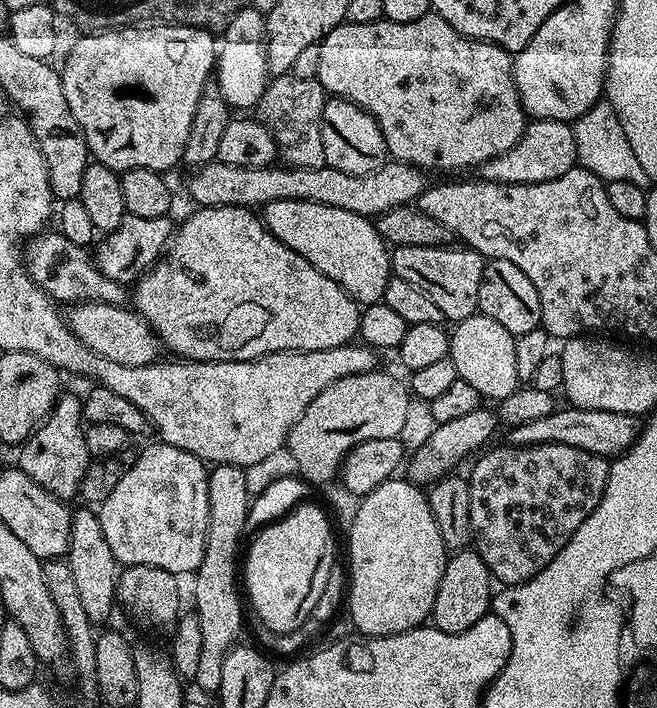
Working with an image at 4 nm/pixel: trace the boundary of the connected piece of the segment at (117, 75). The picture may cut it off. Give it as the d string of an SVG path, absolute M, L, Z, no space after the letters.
M169 24L125 26L77 37L64 60L60 81L66 102L70 102L74 118L78 118L89 153L118 174L135 168L164 174L167 168L179 165L184 158L186 138L190 138L190 124L194 122L202 90L210 83L216 67L217 37L207 28Z

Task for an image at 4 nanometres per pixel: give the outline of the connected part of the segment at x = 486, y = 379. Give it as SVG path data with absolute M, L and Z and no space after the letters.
M477 312L468 319L455 323L449 335L449 359L454 362L456 375L474 387L485 399L499 402L509 397L520 386L515 369L516 339L494 318Z

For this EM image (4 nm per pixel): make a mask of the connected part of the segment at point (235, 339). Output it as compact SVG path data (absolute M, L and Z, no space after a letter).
M222 206L221 208L202 208L197 207L196 213L193 216L188 216L184 220L184 225L175 229L174 235L169 243L166 255L157 260L153 268L149 268L139 280L135 281L134 289L136 288L136 304L134 303L135 311L140 313L140 317L152 327L153 332L160 337L161 345L165 349L168 348L172 352L177 352L177 357L183 358L188 362L198 360L256 360L259 356L265 356L271 352L285 352L286 350L294 350L295 352L309 352L310 350L330 350L334 346L342 346L343 344L353 343L357 339L360 330L360 313L361 305L357 304L351 296L348 296L343 290L336 285L333 280L326 278L326 274L322 274L318 270L314 270L310 266L310 262L306 262L306 258L302 258L302 254L298 254L294 250L290 250L290 246L286 246L282 242L278 242L278 238L274 238L274 234L270 234L270 230L265 226L263 219L251 208L231 208L230 206Z

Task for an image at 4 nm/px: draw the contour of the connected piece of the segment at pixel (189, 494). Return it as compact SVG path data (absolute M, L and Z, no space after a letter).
M155 442L149 448L140 448L136 460L118 481L118 486L110 496L98 505L98 515L102 522L102 534L110 545L117 565L161 567L175 574L195 573L199 568L208 537L210 522L210 498L208 497L209 469L205 461L178 446Z

